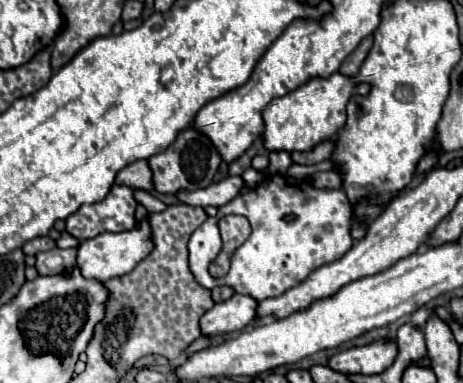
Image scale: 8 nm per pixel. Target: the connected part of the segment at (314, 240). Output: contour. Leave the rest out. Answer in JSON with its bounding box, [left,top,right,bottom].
[188,175,354,301]

